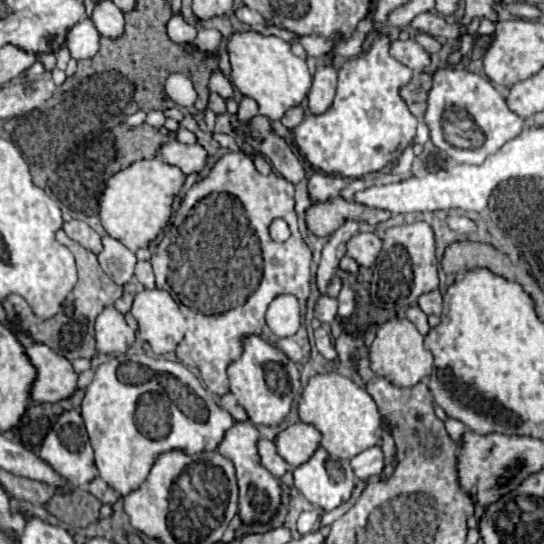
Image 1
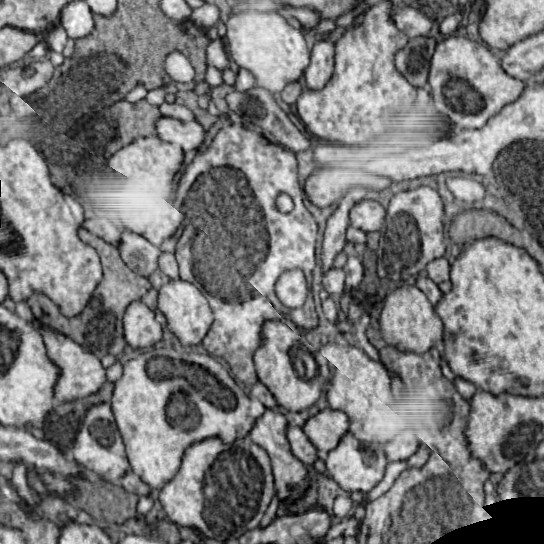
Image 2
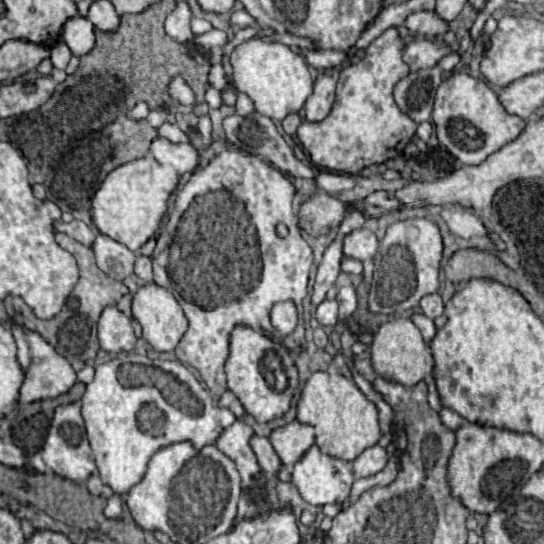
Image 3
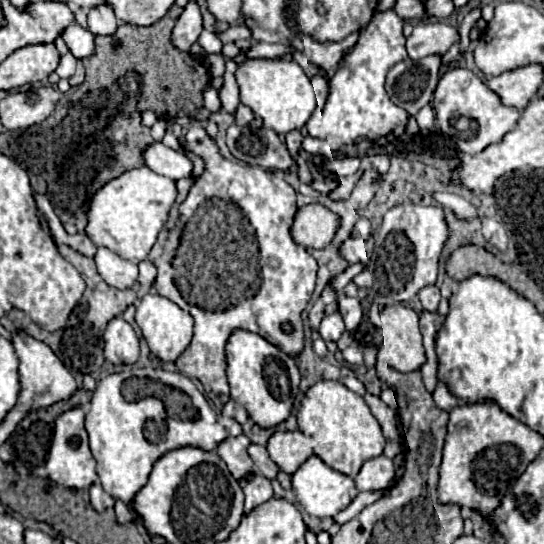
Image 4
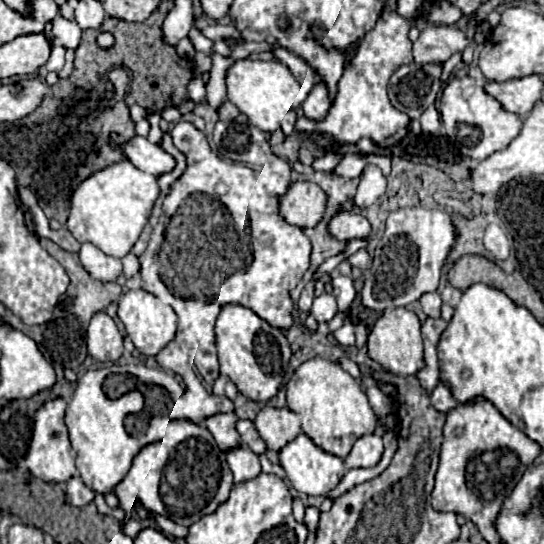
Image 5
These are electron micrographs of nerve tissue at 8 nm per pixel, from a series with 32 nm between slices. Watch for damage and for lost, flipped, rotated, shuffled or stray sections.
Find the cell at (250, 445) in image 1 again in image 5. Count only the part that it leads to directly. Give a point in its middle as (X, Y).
(223, 428)

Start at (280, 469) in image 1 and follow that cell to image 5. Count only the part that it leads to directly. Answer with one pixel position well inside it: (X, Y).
(248, 432)

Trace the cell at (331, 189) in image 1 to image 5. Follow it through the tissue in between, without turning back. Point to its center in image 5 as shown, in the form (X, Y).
(352, 167)

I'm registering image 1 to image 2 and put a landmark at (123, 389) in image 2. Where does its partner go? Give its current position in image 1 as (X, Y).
(94, 393)

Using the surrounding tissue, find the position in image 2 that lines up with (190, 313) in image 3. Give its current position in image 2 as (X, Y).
(216, 305)

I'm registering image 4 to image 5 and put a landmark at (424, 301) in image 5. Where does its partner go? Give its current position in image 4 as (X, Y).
(424, 297)

